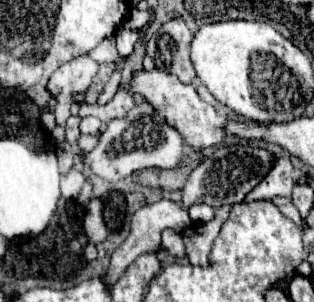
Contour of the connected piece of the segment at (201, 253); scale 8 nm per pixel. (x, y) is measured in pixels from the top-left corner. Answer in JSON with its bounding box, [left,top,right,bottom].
[180,207,230,265]

